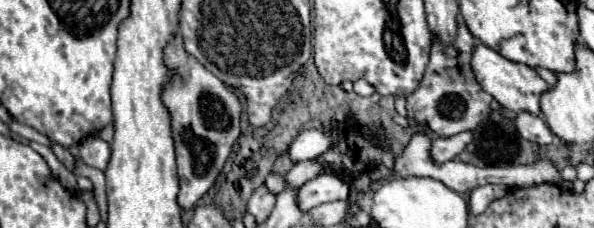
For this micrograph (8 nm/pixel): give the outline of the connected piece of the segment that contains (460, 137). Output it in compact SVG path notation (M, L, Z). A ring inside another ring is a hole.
M460 132L450 138L438 138L430 146L430 156L436 164L444 164L452 160L456 154L460 154L470 140L472 140L472 132Z

